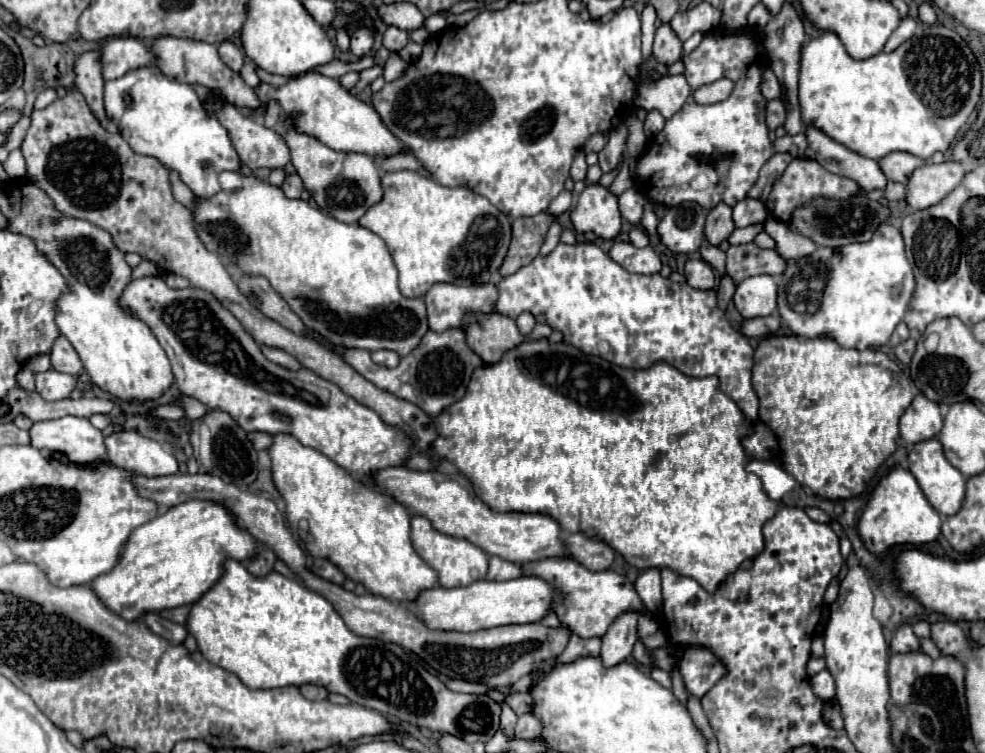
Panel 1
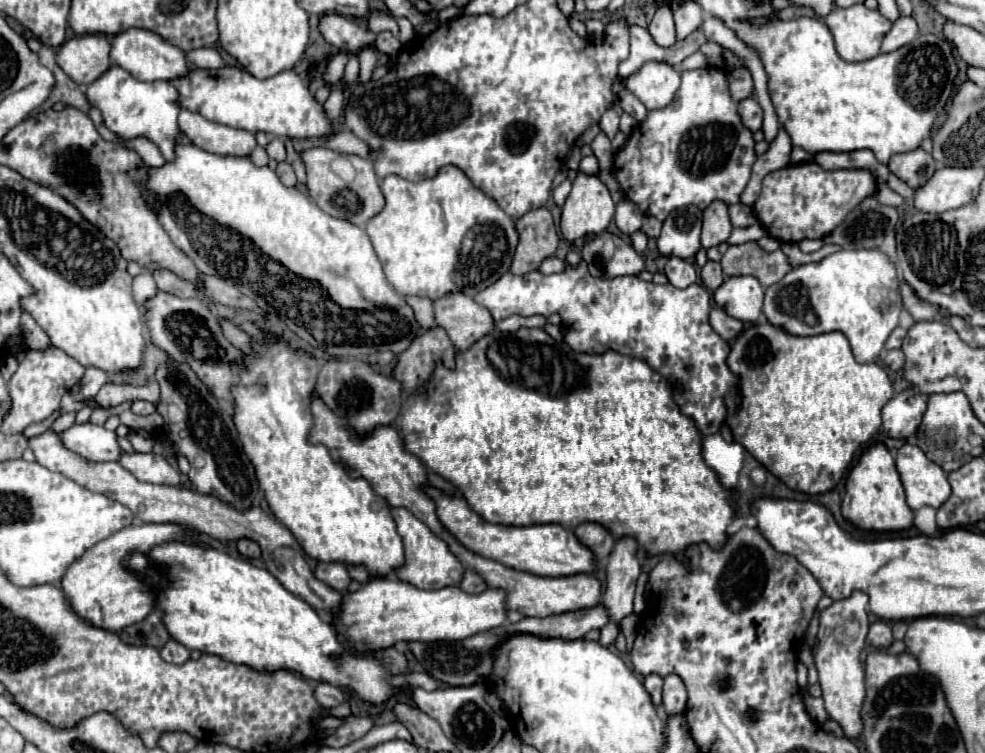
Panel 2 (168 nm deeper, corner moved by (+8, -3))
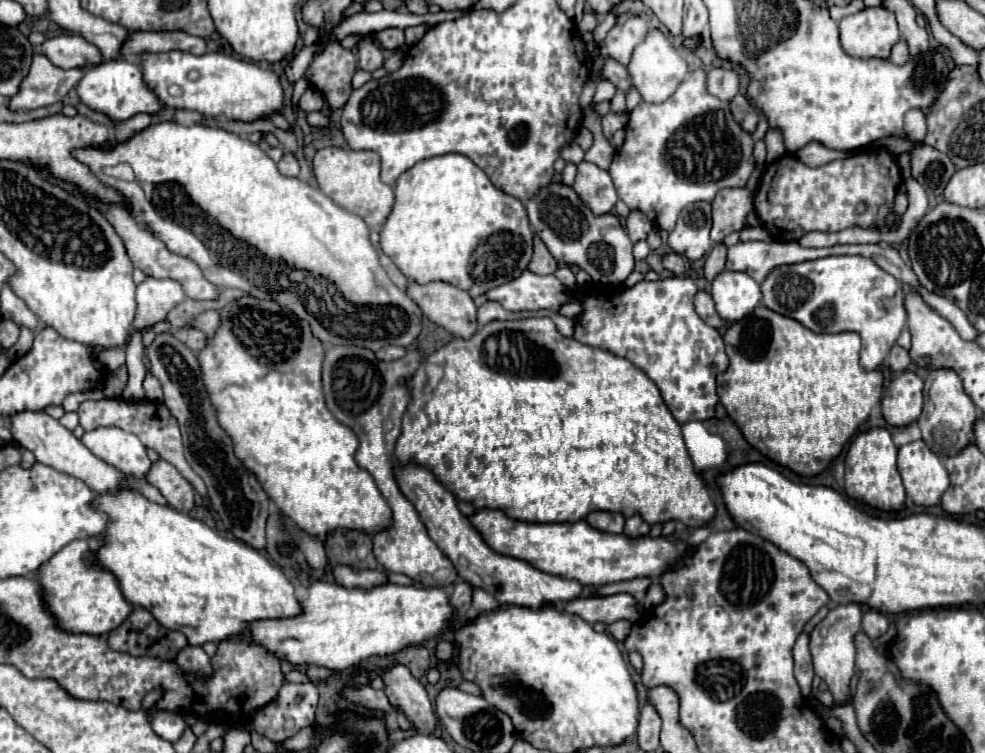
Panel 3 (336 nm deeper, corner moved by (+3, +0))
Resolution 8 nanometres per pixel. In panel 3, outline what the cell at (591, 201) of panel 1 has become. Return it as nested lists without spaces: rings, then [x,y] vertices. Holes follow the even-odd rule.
[[[582,161],[578,165],[578,175],[572,189],[596,215],[610,213],[618,201],[616,187],[608,171],[602,171],[588,161]]]

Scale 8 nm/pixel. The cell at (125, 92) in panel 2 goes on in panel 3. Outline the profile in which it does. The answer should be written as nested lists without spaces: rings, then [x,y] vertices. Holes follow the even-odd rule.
[[[128,59],[102,61],[98,67],[88,69],[82,81],[78,83],[78,95],[82,103],[86,103],[94,111],[108,115],[112,121],[124,121],[138,113],[156,115],[162,111],[160,99],[156,97],[156,93],[152,93],[152,89],[148,89],[142,77],[142,65]]]

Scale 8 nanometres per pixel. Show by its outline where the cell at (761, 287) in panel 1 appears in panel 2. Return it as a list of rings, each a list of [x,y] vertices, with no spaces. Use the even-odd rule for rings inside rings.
[[[729,276],[713,292],[713,300],[727,316],[741,322],[755,322],[763,306],[763,288],[753,276]]]

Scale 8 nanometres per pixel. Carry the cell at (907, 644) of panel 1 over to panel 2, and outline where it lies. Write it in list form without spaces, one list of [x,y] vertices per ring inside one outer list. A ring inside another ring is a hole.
[[[877,620],[869,626],[869,634],[867,634],[867,644],[873,648],[887,648],[893,642],[893,634],[887,622]]]

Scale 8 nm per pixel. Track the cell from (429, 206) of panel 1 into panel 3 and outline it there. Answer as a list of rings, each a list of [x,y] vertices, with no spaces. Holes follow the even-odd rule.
[[[448,153],[448,155],[440,155],[440,157],[430,157],[430,159],[424,159],[420,163],[416,163],[412,169],[404,171],[400,175],[400,185],[396,181],[396,187],[394,187],[394,195],[396,195],[396,203],[392,207],[392,213],[388,215],[388,221],[384,223],[384,227],[380,227],[380,249],[394,261],[394,265],[412,281],[420,281],[420,283],[430,283],[430,281],[446,281],[450,285],[456,285],[460,289],[466,289],[472,297],[492,289],[492,287],[498,287],[498,285],[504,285],[512,279],[516,279],[526,267],[528,267],[528,261],[532,257],[532,231],[528,227],[528,217],[526,217],[526,207],[518,199],[502,193],[500,189],[496,189],[488,176],[478,165],[474,165],[466,155],[458,155],[458,153]]]

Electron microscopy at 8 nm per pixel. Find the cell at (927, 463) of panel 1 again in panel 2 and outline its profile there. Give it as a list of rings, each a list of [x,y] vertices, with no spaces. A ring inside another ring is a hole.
[[[903,444],[897,450],[895,466],[907,494],[907,504],[913,510],[921,506],[939,508],[951,496],[947,474],[935,462],[927,460],[917,446]]]

